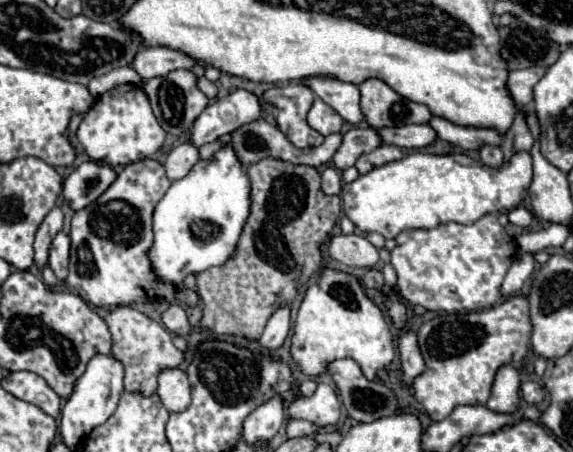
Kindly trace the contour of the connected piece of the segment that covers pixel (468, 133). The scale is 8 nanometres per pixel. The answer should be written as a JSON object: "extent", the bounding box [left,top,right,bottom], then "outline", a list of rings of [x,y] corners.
{"extent":[430,116,502,150],"outline":[[[434,116],[430,120],[430,126],[436,130],[438,138],[460,146],[464,150],[480,150],[482,146],[500,146],[502,138],[496,130],[492,128],[464,128],[464,126],[456,126],[444,118]]]}

